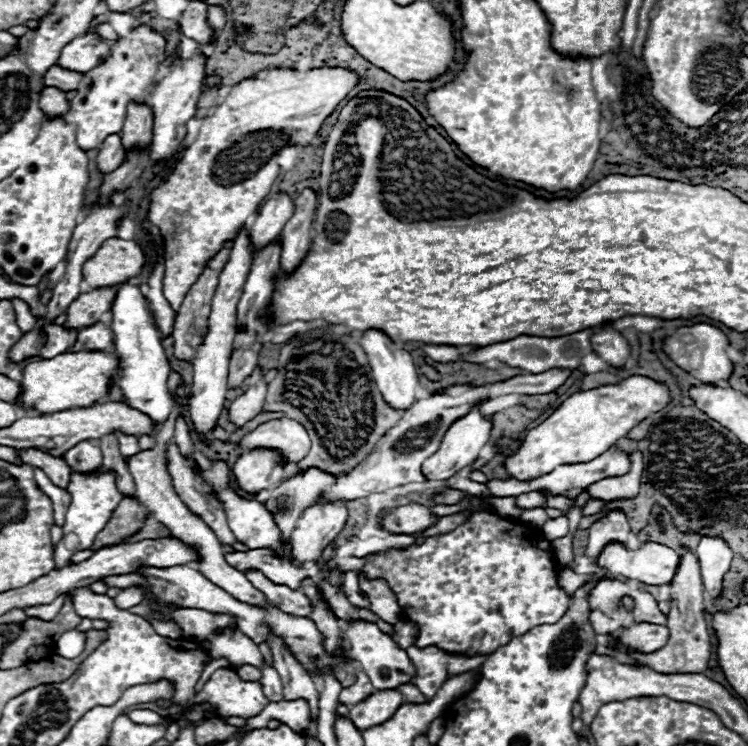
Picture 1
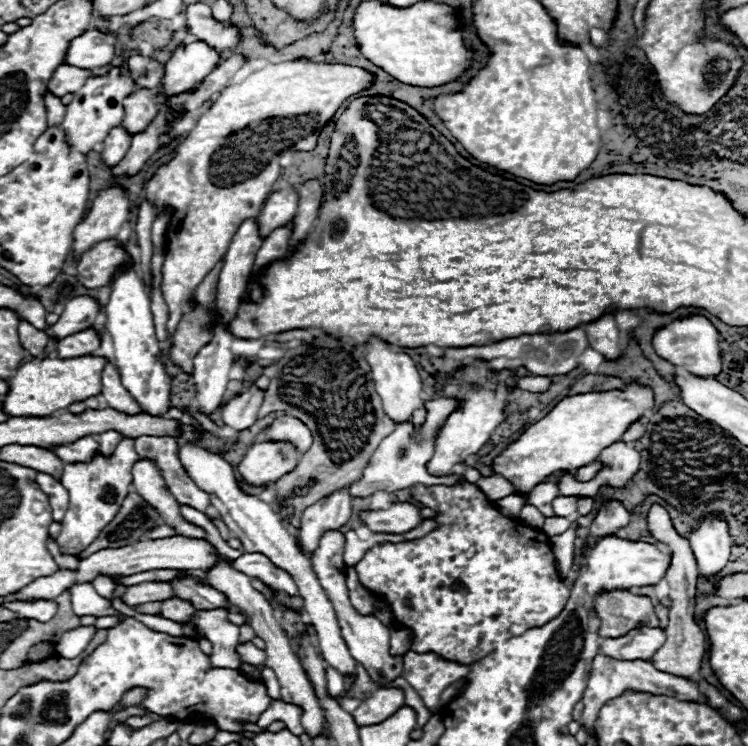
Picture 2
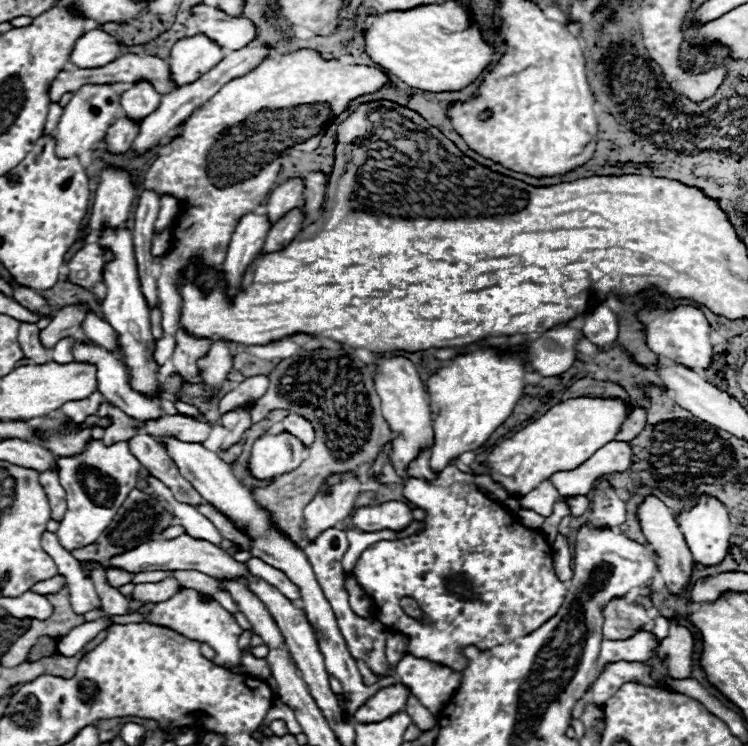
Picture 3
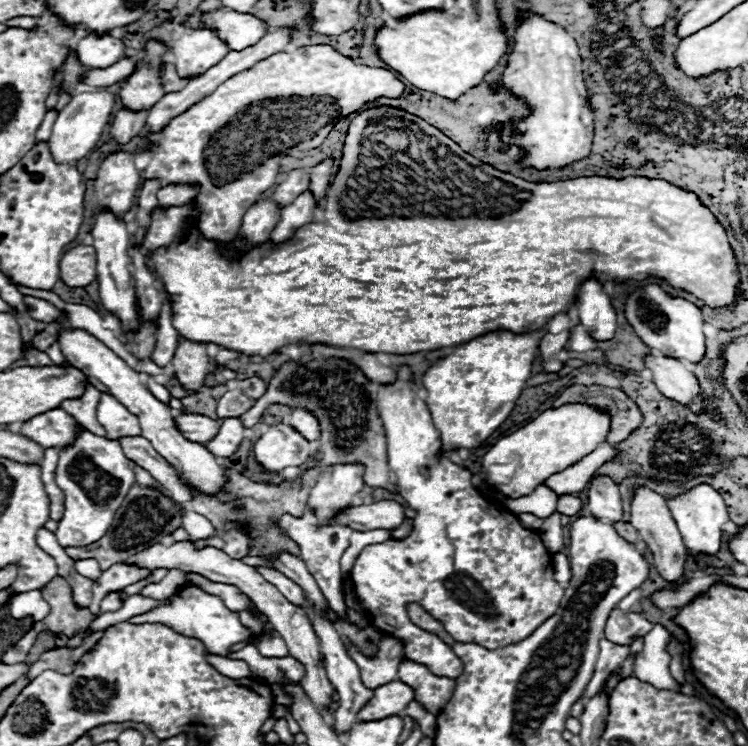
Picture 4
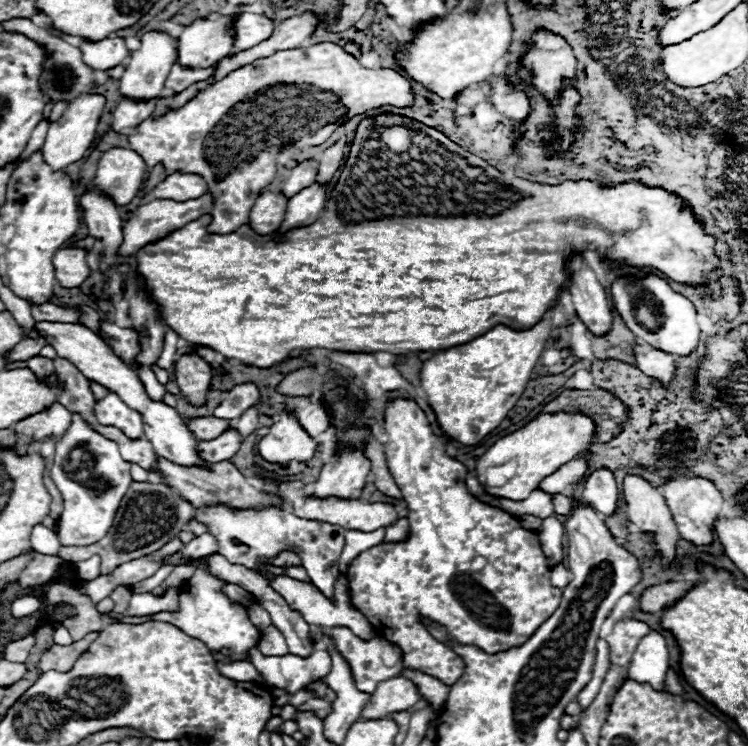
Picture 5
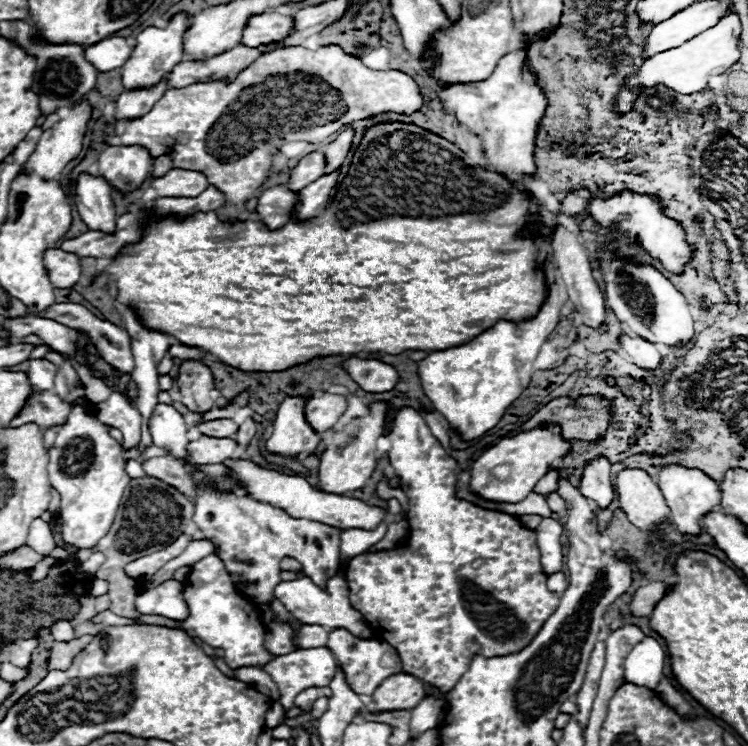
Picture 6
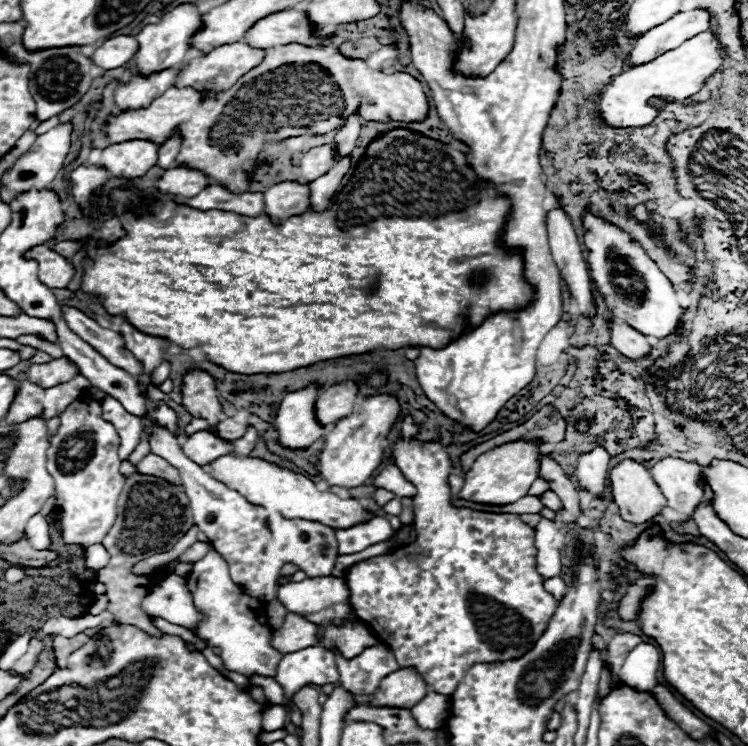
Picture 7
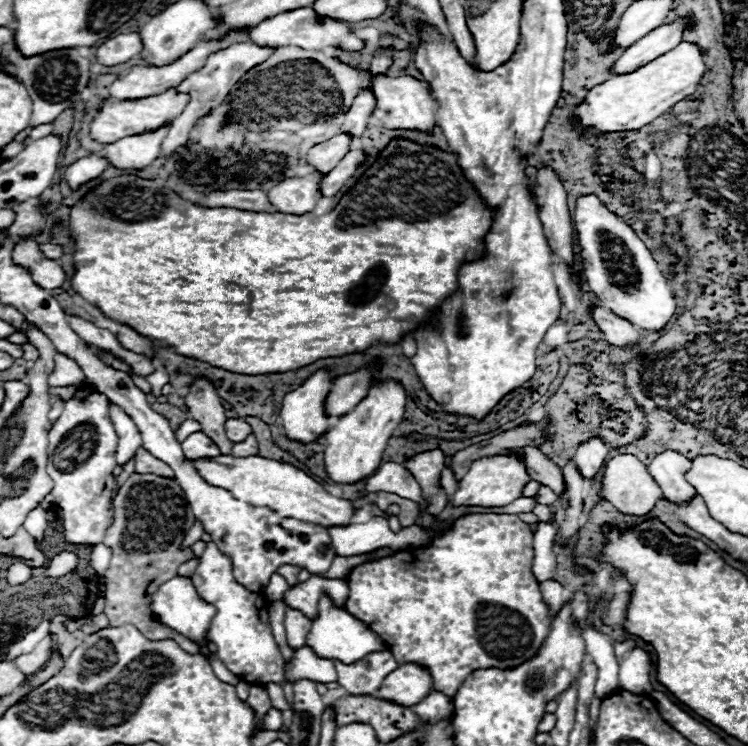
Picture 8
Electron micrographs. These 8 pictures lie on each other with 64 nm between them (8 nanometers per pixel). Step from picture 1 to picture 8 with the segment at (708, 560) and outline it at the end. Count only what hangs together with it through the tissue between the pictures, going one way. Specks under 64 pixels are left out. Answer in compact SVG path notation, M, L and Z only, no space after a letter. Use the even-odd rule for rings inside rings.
M664 450L648 464L648 472L660 484L664 496L676 502L690 500L696 494L696 490L684 478L684 472L688 468L690 468L690 460L674 450Z

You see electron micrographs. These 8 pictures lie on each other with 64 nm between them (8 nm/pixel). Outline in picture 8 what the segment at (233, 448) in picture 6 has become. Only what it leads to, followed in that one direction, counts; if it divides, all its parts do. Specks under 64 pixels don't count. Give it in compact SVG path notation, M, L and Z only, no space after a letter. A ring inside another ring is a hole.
M204 432L190 434L182 442L182 452L184 452L186 458L212 458L212 456L220 454L220 450L216 448L216 444L212 444L210 438L204 436Z

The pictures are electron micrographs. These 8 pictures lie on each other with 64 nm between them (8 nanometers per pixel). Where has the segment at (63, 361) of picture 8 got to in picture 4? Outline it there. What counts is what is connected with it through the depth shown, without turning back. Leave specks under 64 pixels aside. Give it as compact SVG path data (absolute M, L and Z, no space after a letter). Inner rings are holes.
M28 350L28 352L24 354L24 358L28 360L28 366L32 366L32 368L52 366L52 364L54 364L48 356L44 356L44 352L38 352L38 350Z

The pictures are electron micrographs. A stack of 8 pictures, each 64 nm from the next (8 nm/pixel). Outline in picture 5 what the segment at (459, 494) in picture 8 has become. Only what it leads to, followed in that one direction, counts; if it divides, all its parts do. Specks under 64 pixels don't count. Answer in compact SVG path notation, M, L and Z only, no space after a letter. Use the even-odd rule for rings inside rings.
M542 414L536 420L532 420L528 426L500 438L494 446L490 446L486 450L486 454L482 454L476 462L476 478L478 482L484 486L486 482L486 468L490 466L498 466L504 464L508 460L516 462L516 472L514 476L498 488L486 488L486 492L490 496L496 498L508 498L508 500L524 500L528 498L528 494L532 490L538 488L538 484L552 474L554 470L558 470L562 464L566 464L568 460L576 458L582 450L588 448L588 444L592 442L592 432L594 432L594 424L590 418L586 416L568 416L568 414Z

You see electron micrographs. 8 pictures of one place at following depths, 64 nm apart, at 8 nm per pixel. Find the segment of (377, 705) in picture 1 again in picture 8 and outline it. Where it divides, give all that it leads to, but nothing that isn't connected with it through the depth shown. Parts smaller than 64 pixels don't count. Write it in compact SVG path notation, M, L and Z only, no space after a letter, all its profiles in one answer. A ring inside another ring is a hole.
M404 664L384 680L376 694L378 698L392 700L402 706L414 706L424 700L432 688L432 676L428 668L420 664Z

